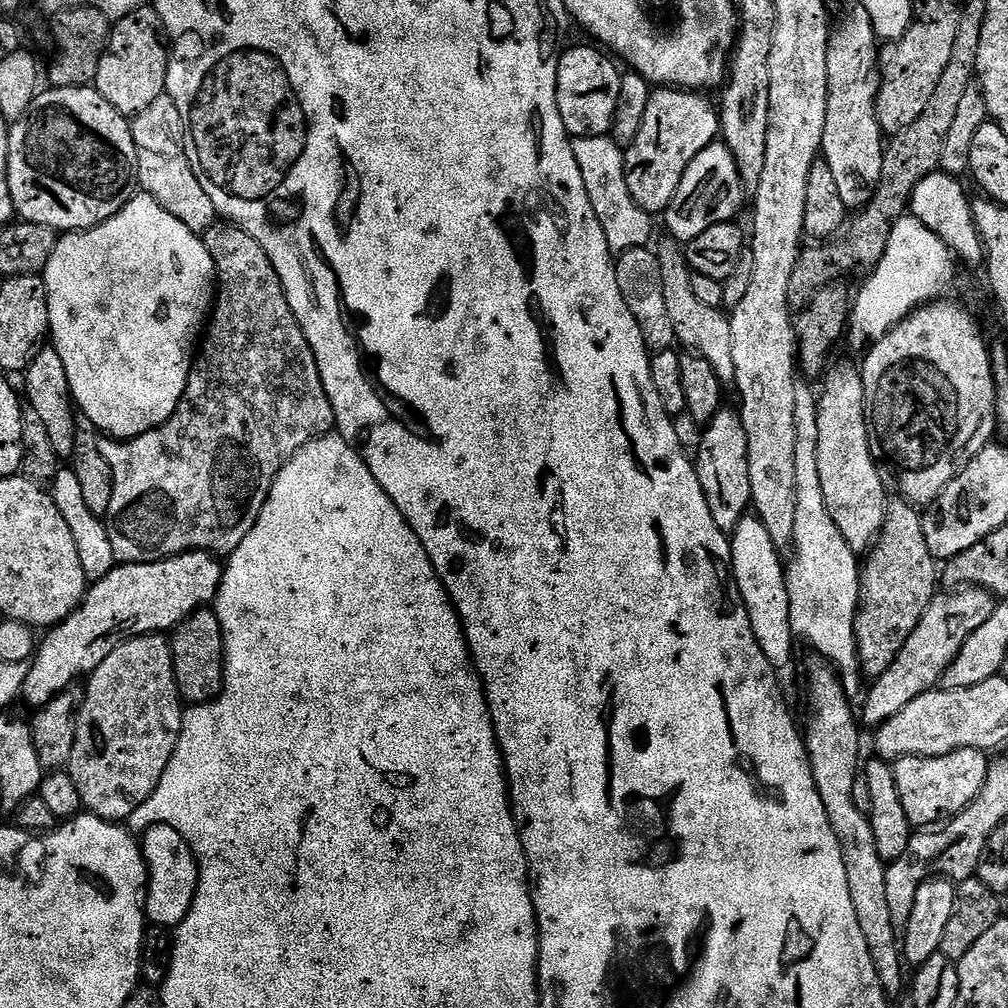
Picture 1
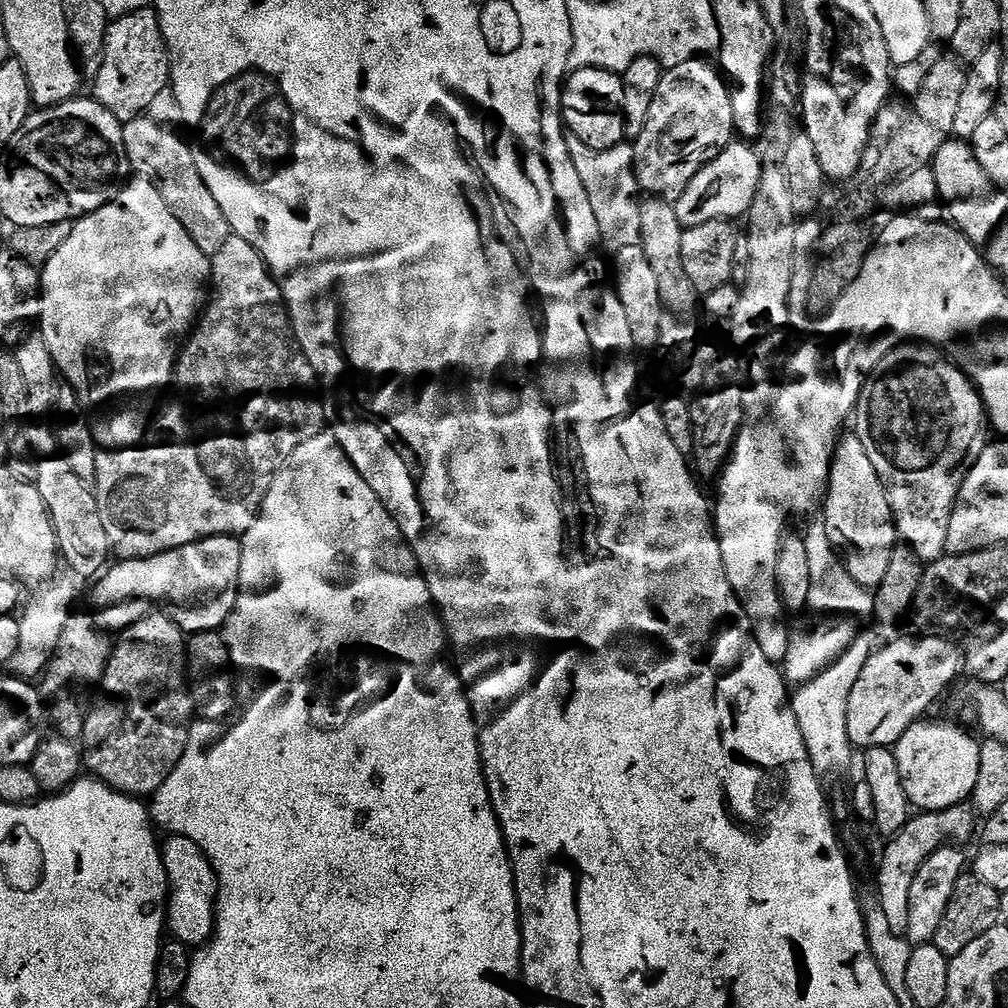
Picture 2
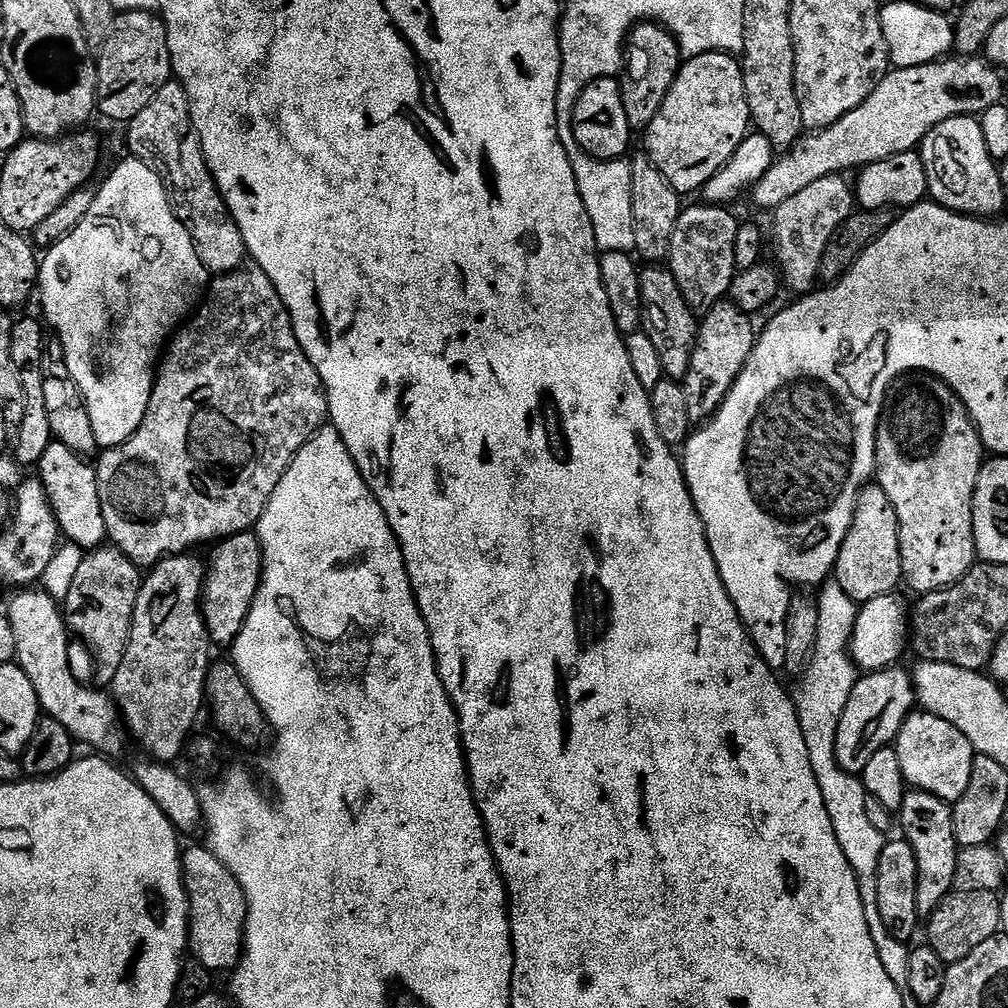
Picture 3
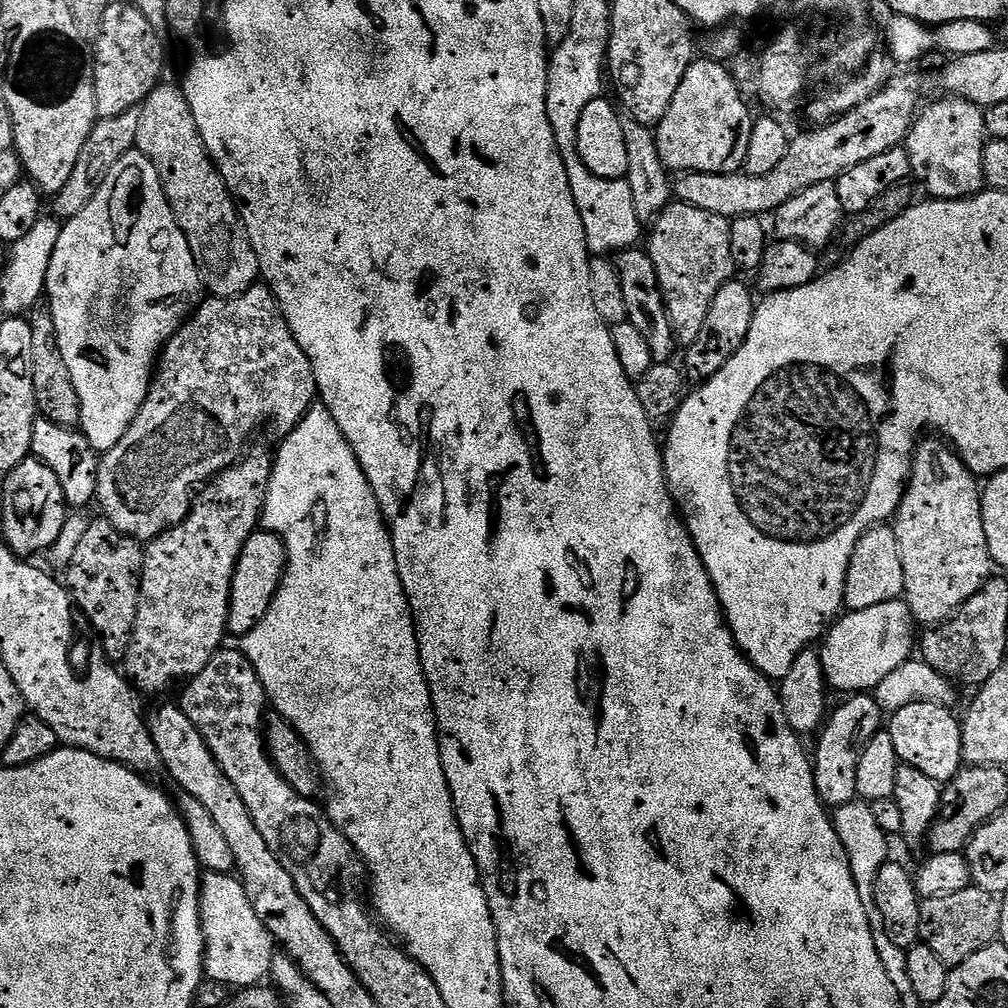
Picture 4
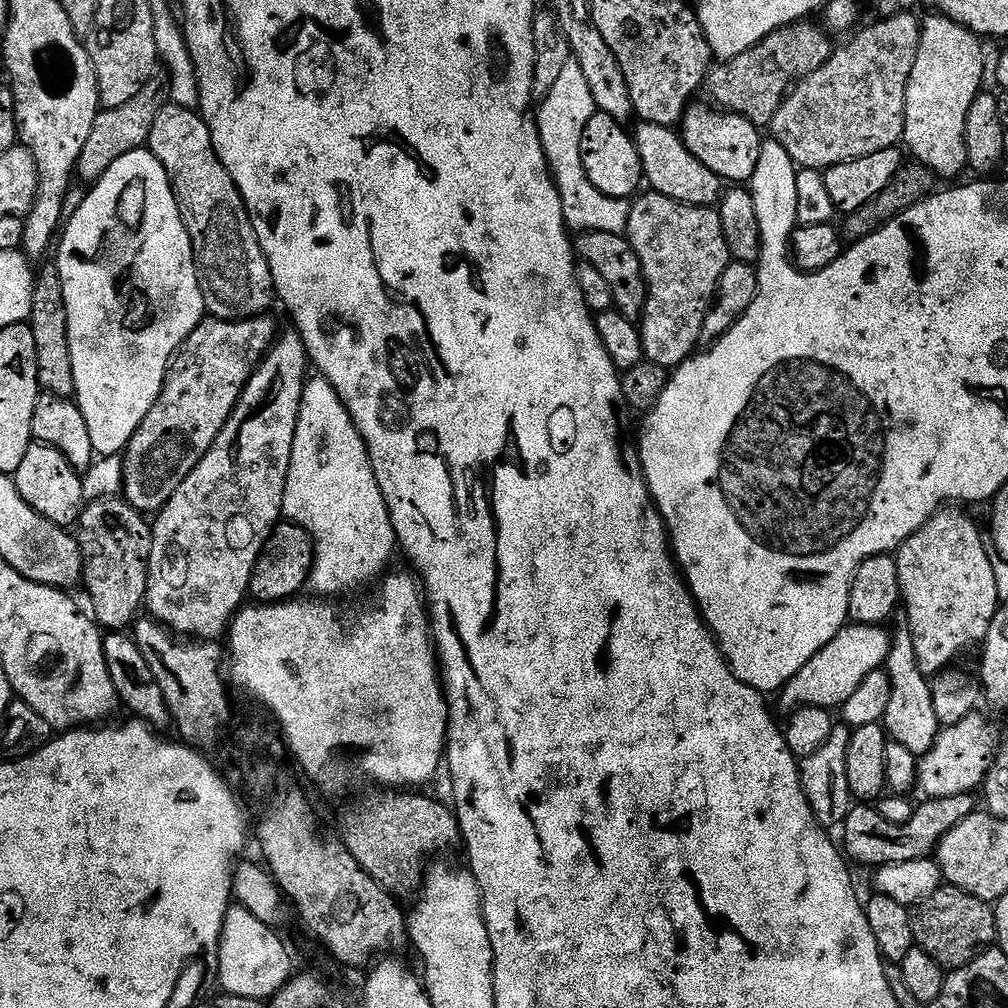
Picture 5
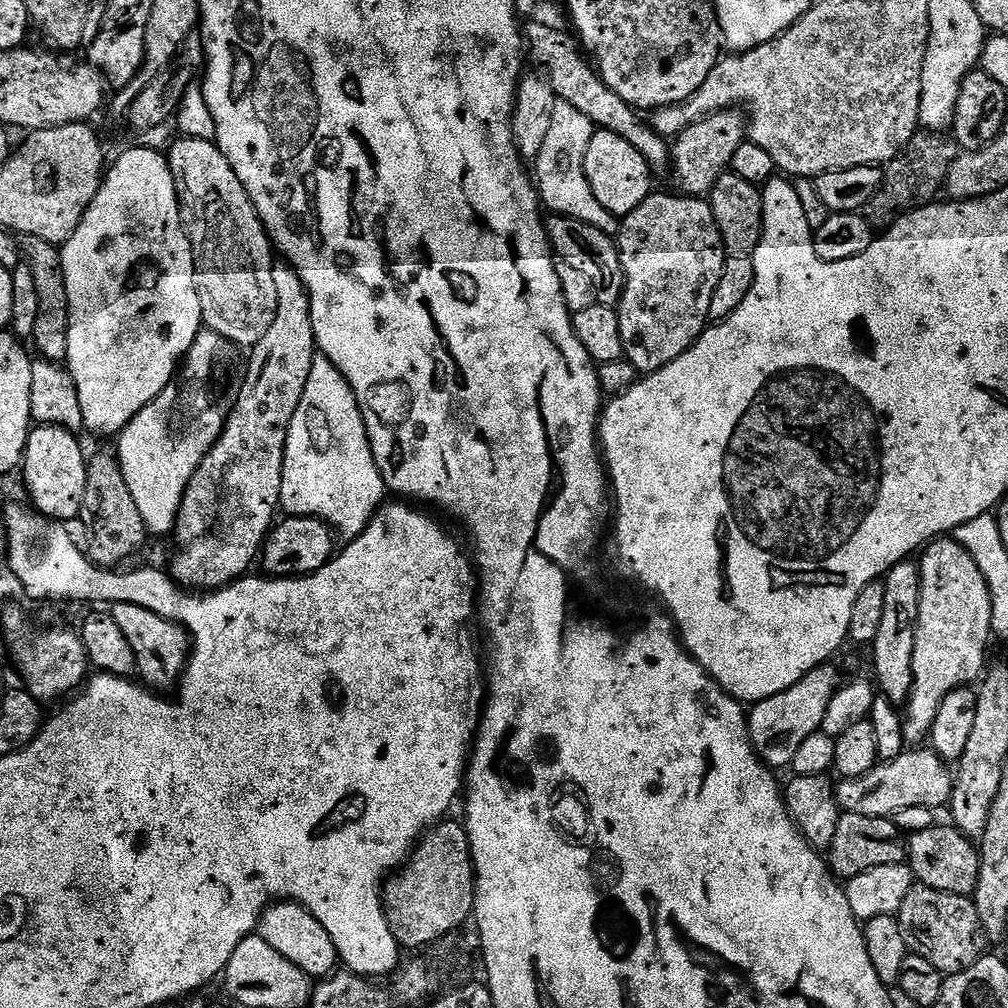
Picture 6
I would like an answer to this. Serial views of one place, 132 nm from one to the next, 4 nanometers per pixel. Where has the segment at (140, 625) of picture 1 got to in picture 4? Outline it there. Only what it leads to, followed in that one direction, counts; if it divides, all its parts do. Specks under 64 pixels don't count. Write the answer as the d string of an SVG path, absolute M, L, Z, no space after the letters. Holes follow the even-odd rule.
M257 530L250 534L246 546L236 563L230 602L228 603L228 632L242 638L266 618L266 610L270 610L270 602L274 602L276 591L284 577L288 565L286 546L278 534L267 530Z

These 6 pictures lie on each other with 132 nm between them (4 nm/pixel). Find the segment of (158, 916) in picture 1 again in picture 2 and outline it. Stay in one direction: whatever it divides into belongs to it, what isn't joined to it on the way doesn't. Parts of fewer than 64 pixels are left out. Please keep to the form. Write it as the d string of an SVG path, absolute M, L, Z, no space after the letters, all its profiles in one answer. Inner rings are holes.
M169 835L167 839L168 841L163 841L162 844L168 875L166 928L171 939L181 940L189 949L196 950L207 945L216 928L216 895L220 893L220 887L206 854L202 854L202 850L194 846L190 838Z

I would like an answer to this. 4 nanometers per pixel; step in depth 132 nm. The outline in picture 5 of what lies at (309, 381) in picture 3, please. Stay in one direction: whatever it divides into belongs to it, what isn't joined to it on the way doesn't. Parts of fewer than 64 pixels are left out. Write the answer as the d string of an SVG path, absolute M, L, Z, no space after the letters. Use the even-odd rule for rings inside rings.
M265 314L252 316L248 320L205 318L188 335L186 342L182 342L175 358L168 365L158 402L154 402L150 414L146 414L142 426L138 426L134 438L122 453L122 496L138 511L155 514L164 508L166 502L170 502L174 490L178 490L178 486L186 482L190 470L194 470L194 466L202 462L210 446L214 446L214 438L218 438L222 426L226 426L246 382L252 377L278 335L278 327L276 328L270 317L271 315Z

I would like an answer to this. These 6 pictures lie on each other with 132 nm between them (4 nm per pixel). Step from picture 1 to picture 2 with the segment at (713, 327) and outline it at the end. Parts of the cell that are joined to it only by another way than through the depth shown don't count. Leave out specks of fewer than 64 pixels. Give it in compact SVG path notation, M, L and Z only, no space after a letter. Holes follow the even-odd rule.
M655 198L641 199L642 210L642 242L640 248L646 250L646 259L654 270L658 281L658 294L662 294L665 309L674 314L692 314L701 303L701 293L696 291L694 282L690 282L686 274L686 266L682 266L682 234L685 228L678 222L675 203Z

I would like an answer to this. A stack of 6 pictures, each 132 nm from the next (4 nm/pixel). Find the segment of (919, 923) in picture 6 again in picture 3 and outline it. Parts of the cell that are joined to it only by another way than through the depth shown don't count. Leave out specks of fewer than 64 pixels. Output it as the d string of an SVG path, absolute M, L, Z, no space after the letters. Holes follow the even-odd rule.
M984 888L973 892L953 891L927 917L927 947L932 948L934 954L944 960L945 965L962 962L962 958L966 958L970 950L978 950L982 942L1001 931L1000 901L1001 897L996 892L987 892Z

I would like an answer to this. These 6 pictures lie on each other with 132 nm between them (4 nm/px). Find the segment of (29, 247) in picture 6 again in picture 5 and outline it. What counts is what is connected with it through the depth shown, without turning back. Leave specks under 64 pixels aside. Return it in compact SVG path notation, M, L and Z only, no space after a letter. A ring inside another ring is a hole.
M55 266L39 269L35 273L33 309L30 310L27 323L34 330L34 347L38 349L38 382L41 389L50 396L75 397L74 362L70 362L66 302L62 294L60 271Z

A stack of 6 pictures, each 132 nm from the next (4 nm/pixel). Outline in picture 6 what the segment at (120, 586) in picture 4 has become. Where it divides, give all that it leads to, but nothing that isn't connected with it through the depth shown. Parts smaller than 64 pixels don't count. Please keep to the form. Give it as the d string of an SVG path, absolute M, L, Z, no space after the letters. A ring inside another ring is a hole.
M115 451L96 452L87 457L86 494L82 498L79 523L84 523L84 536L88 539L86 555L95 565L105 569L124 566L131 556L140 552L140 547L150 539L138 506L134 506L134 494L126 486L126 478L120 469L120 458Z

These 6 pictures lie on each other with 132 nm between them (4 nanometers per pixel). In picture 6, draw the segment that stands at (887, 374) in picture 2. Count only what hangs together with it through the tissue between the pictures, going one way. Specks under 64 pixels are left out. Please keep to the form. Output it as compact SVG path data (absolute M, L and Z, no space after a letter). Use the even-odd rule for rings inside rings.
M937 538L923 549L918 563L922 598L914 638L914 686L903 713L904 742L908 746L923 745L931 737L942 700L951 691L975 685L983 677L988 643L994 640L992 595L969 552L955 538Z

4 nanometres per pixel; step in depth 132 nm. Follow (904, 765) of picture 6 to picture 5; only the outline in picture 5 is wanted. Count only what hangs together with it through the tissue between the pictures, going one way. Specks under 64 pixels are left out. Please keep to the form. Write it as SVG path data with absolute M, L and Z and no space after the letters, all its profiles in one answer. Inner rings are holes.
M973 711L969 714L968 717L962 718L960 722L958 722L956 725L952 725L950 727L945 727L943 730L940 731L938 734L938 738L936 739L936 742L932 749L928 751L928 753L924 756L919 757L920 762L920 779L918 781L918 788L919 791L924 791L923 794L927 799L930 800L937 800L938 798L954 798L954 794L972 794L977 791L983 785L984 779L986 778L986 774L990 770L990 766L994 762L996 758L996 752L1000 749L1000 740L1002 737L1001 730L995 728L994 725L991 724L990 721L987 720L984 716L979 716L979 711Z

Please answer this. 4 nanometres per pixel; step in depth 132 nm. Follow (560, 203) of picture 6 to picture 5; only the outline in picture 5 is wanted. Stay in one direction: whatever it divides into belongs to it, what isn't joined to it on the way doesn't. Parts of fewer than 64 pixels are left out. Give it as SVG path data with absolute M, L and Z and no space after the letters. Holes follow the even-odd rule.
M573 58L566 62L550 94L539 101L536 125L542 138L542 150L548 159L548 169L552 171L552 179L562 198L564 223L576 234L605 232L622 236L628 231L631 203L602 194L602 190L586 178L586 166L582 166L582 134L586 131L586 122L594 118L597 110L594 94L590 94L590 86L582 74L582 66Z

